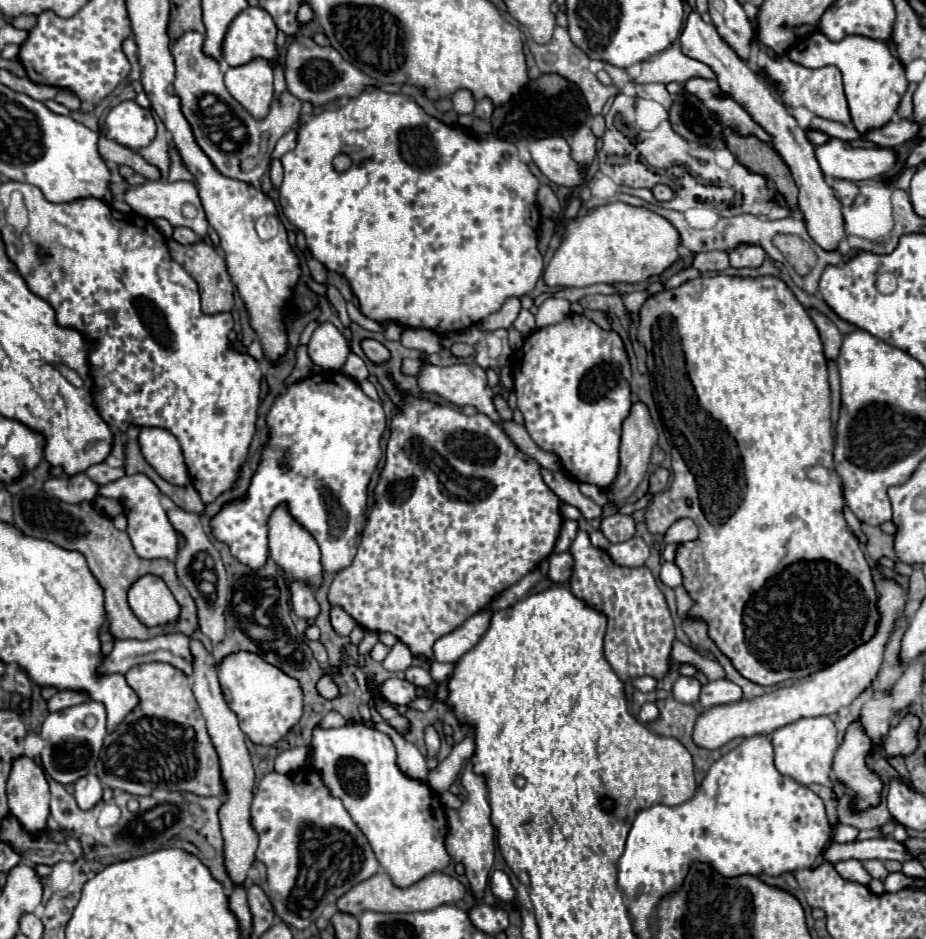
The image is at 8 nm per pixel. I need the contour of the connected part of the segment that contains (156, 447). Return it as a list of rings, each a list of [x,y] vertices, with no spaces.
[[[143,427],[139,435],[141,451],[145,461],[171,485],[191,485],[191,475],[185,465],[177,439],[159,427]]]

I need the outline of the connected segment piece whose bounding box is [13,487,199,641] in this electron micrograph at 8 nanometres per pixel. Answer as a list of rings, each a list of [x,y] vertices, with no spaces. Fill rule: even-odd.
[[[25,489],[19,495],[13,497],[13,511],[15,511],[15,525],[17,529],[27,535],[27,537],[37,537],[37,539],[47,539],[55,545],[59,545],[65,551],[79,551],[85,555],[89,571],[101,585],[105,593],[105,619],[109,623],[109,633],[115,639],[153,639],[157,635],[165,633],[181,633],[187,637],[193,637],[193,633],[199,629],[199,619],[197,619],[197,605],[189,591],[181,585],[181,581],[175,575],[175,565],[169,559],[143,559],[135,553],[133,543],[125,531],[115,529],[113,521],[99,511],[95,511],[91,501],[83,501],[77,505],[69,505],[63,501],[57,501],[55,497],[49,497],[41,489]],[[153,573],[165,579],[169,585],[171,593],[177,597],[181,605],[181,617],[175,625],[165,625],[157,629],[149,629],[137,621],[137,617],[131,613],[125,593],[127,587],[141,575]]]

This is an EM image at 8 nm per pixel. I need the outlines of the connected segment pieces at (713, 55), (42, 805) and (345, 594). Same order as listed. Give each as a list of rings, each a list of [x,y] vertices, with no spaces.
[[[691,13],[687,19],[687,25],[681,33],[681,49],[685,55],[705,61],[715,73],[717,73],[717,83],[721,89],[731,95],[749,115],[755,123],[759,123],[771,137],[773,137],[773,147],[777,153],[783,157],[783,161],[789,165],[793,179],[799,187],[799,211],[803,213],[807,231],[811,239],[823,247],[825,251],[835,251],[839,243],[845,239],[845,219],[843,219],[843,207],[841,201],[835,197],[833,189],[825,183],[819,161],[815,157],[815,147],[807,141],[803,129],[797,125],[795,117],[789,113],[787,105],[773,93],[773,89],[757,77],[735,53],[725,41],[721,41],[717,29],[711,23],[705,23],[699,13]]]
[[[17,757],[7,779],[9,811],[27,831],[47,827],[49,815],[49,783],[43,769],[31,757]]]
[[[397,387],[397,391],[401,395],[401,405],[399,405],[399,411],[391,419],[387,457],[385,457],[385,467],[383,467],[379,481],[375,485],[373,511],[367,517],[367,525],[361,533],[361,543],[357,547],[357,555],[355,555],[353,563],[335,575],[335,579],[329,587],[327,599],[329,599],[331,607],[339,605],[363,629],[375,631],[375,633],[393,633],[401,643],[405,643],[411,649],[413,657],[421,655],[427,661],[433,661],[433,643],[437,639],[455,631],[457,627],[461,627],[471,615],[481,611],[495,595],[499,595],[507,587],[515,585],[519,579],[523,579],[527,573],[531,573],[541,563],[541,559],[545,559],[547,555],[553,553],[553,545],[555,545],[555,539],[557,539],[559,527],[561,527],[559,499],[541,481],[539,465],[533,459],[527,461],[525,455],[519,449],[515,449],[515,445],[505,437],[505,433],[493,421],[489,421],[489,417],[485,417],[483,413],[475,413],[475,415],[467,417],[459,409],[441,407],[429,399],[419,399],[419,397],[411,395],[411,391],[401,391],[399,387]]]

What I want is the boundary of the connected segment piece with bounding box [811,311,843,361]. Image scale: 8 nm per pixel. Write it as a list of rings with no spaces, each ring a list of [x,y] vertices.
[[[811,311],[811,319],[813,319],[815,327],[819,329],[823,349],[825,349],[825,357],[829,361],[835,361],[835,357],[839,353],[839,347],[841,347],[841,341],[843,341],[843,335],[839,333],[839,329],[825,315],[821,315],[817,311]]]

